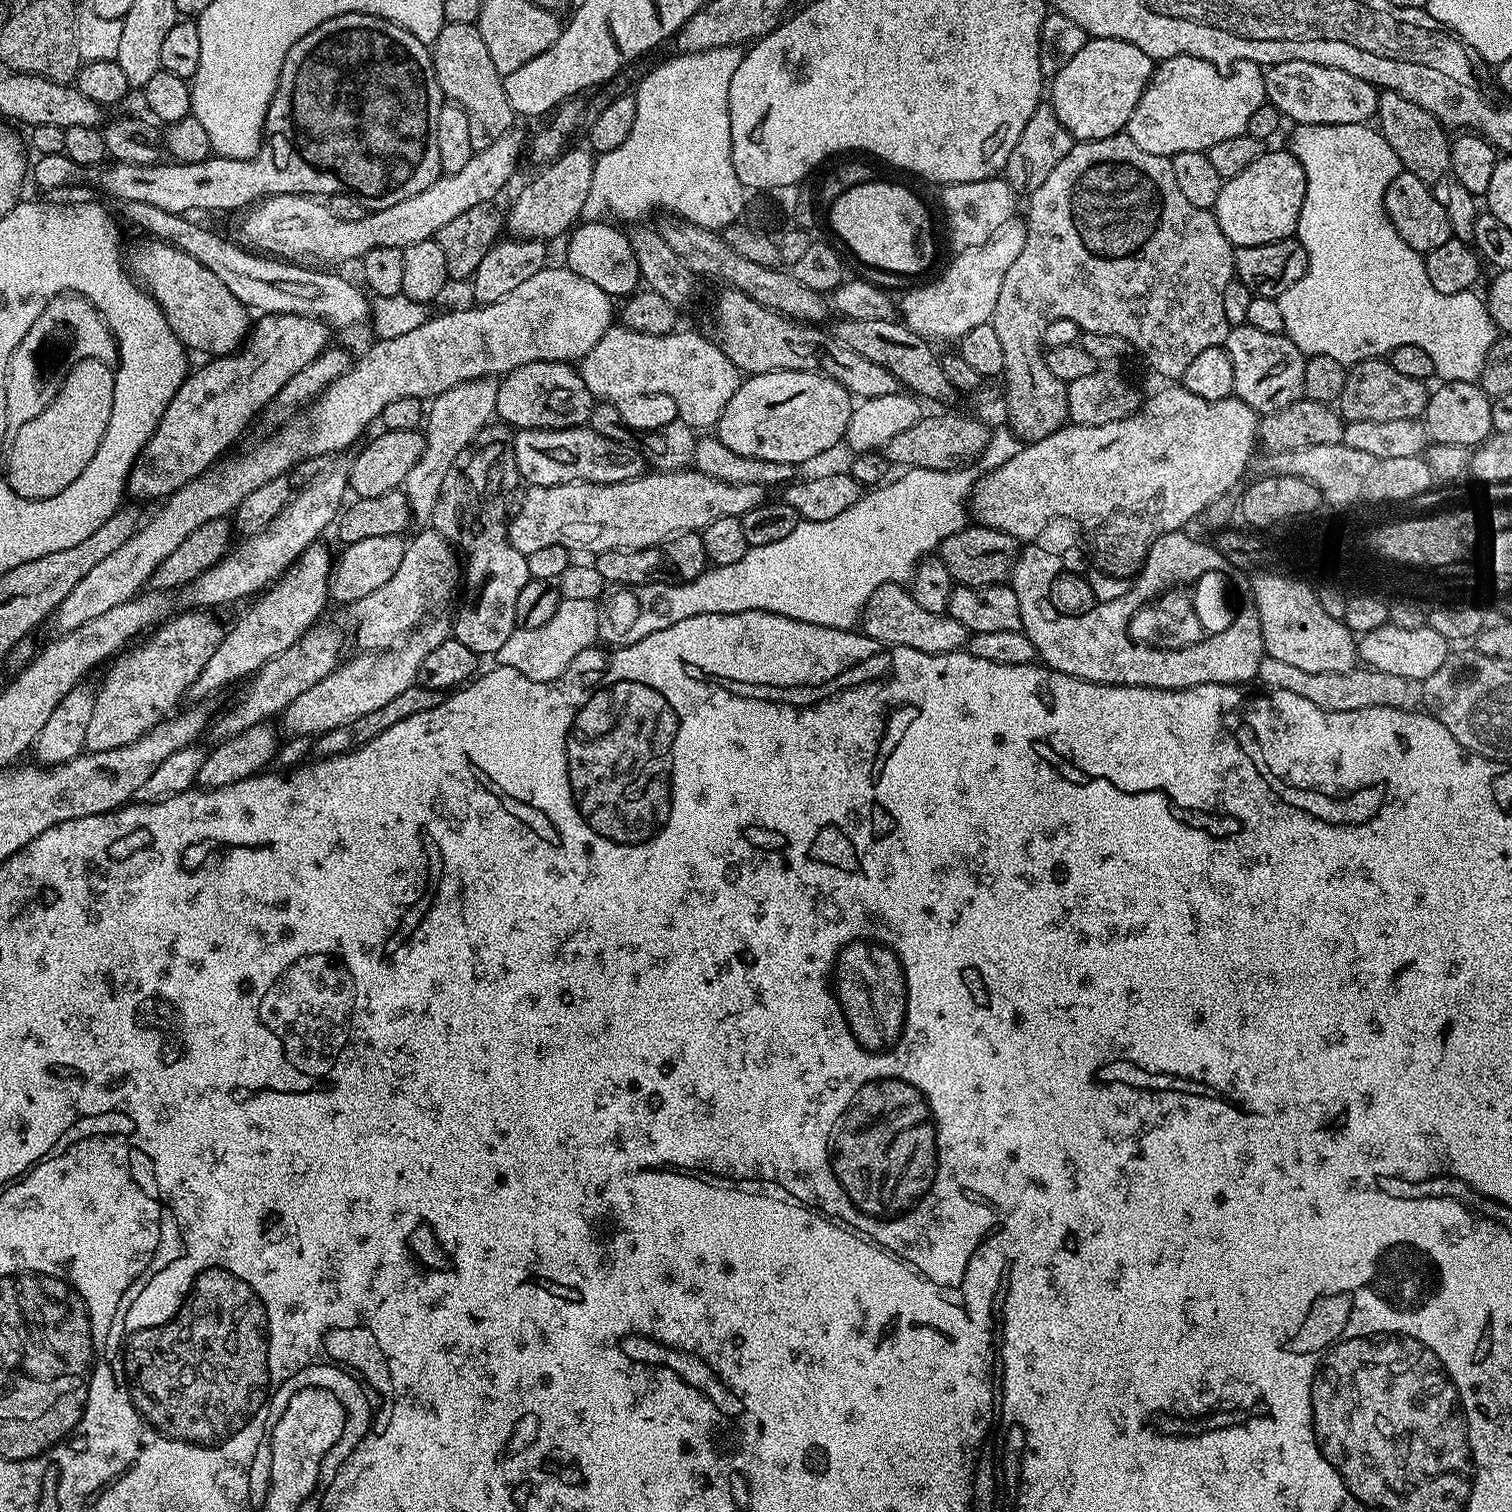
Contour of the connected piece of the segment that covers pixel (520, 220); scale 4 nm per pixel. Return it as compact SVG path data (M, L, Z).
M572 146L561 152L557 160L541 167L537 171L540 173L517 194L512 209L506 212L507 231L513 237L526 240L552 242L555 236L563 237L582 217L582 206L586 206L590 194L595 165L593 153L587 147Z

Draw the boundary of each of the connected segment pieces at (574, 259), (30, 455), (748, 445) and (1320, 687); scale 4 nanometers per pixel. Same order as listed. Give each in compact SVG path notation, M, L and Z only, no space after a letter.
M584 222L571 231L567 237L569 240L566 266L572 272L586 278L586 282L594 282L594 286L606 290L608 296L628 298L642 284L638 258L632 249L629 233L619 232L614 225L608 223L612 222Z
M82 359L75 361L70 372L61 379L56 395L53 396L47 410L20 426L13 433L12 446L8 454L8 466L4 478L11 489L24 500L45 500L62 492L74 482L79 474L90 464L91 458L101 445L106 427L110 422L114 398L113 367L105 359Z
M757 372L741 379L738 390L734 390L734 398L730 398L730 402L726 402L726 410L722 410L720 421L714 426L714 435L716 439L722 442L722 446L727 446L728 449L734 450L734 454L742 454L746 458L765 460L766 462L803 466L807 460L812 460L815 456L820 456L823 452L830 451L839 440L841 443L845 439L853 407L854 397L852 393L846 391L837 380L832 380L829 376L819 372Z
M1266 654L1260 659L1258 680L1259 683L1265 684L1263 686L1265 689L1290 690L1290 694L1299 694L1301 698L1314 702L1314 706L1322 706L1322 710L1327 712L1333 712L1334 710L1366 710L1370 706L1390 706L1410 712L1419 709L1422 704L1421 681L1402 678L1398 674L1382 674L1378 670L1367 666L1357 666L1351 672L1339 672L1338 674L1309 674L1306 670L1298 670L1298 666L1281 662L1279 658L1270 658Z

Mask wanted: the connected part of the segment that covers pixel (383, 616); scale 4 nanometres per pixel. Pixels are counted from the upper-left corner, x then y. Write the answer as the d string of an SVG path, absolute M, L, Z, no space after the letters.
M427 531L405 543L402 566L398 566L394 578L374 590L374 594L366 594L366 598L354 606L356 636L364 640L368 647L365 649L391 650L397 647L409 633L420 627L429 615L428 608L442 603L451 594L452 583L461 579L462 564L459 559L456 561L457 549L445 540L441 532Z

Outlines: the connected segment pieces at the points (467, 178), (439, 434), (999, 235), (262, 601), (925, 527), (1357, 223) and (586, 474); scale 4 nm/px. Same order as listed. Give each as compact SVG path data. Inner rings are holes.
M516 130L508 131L498 142L486 146L486 150L473 152L470 162L466 162L466 167L458 170L458 174L449 176L440 175L434 182L434 186L426 186L422 194L414 194L414 198L406 198L402 202L397 202L395 206L386 206L386 210L377 212L369 211L358 222L338 222L334 214L330 214L327 203L319 199L305 196L268 196L261 199L258 206L247 209L248 217L244 220L244 236L253 244L253 249L267 254L272 258L304 258L300 256L317 256L320 260L325 260L325 265L340 266L347 260L359 261L365 254L375 248L408 248L414 242L426 242L433 239L453 218L458 218L458 214L466 214L470 206L478 206L495 201L496 195L508 184L508 179L516 172L516 163L520 160L520 136Z
M492 378L467 380L431 401L426 412L424 452L418 462L414 462L410 474L406 474L402 485L402 491L407 494L408 504L412 507L413 517L432 517L438 494L442 490L442 478L446 478L446 470L450 470L454 461L461 459L464 453L469 451L471 444L468 443L493 423L491 420L496 416L497 402L498 384Z
M1013 218L1002 222L1002 226L982 246L959 249L956 257L949 262L948 269L933 284L912 288L898 300L902 323L929 342L956 342L974 330L974 326L989 323L998 302L998 290L1002 290L1002 278L1006 278L1006 270L1010 270L1018 254L1022 254L1022 246L1026 246L1027 229L1023 219Z
M320 542L309 545L279 580L248 604L253 603L237 618L236 625L225 631L218 650L210 654L210 662L206 662L202 674L189 686L186 693L189 701L204 702L200 700L222 691L239 676L251 677L267 660L294 646L319 621L316 619L330 604L330 581L334 571L334 556L322 545Z
M965 466L963 468L953 468L951 472L943 472L942 470L926 470L925 468L910 468L901 471L901 476L897 478L893 484L889 482L881 483L879 486L873 487L871 490L865 491L861 495L860 500L854 502L848 510L845 510L836 518L829 521L814 522L801 519L798 526L794 526L794 530L790 530L790 534L786 534L786 538L782 538L779 542L770 542L767 546L754 546L749 548L746 555L738 558L738 562L733 564L718 564L709 566L704 569L702 575L693 580L683 582L657 582L655 584L641 584L638 592L640 592L640 600L635 596L635 591L632 590L616 590L608 601L599 605L600 613L600 634L603 643L608 646L623 646L625 644L633 644L642 638L646 638L650 634L658 634L658 630L666 630L666 626L674 626L674 622L682 622L682 618L694 618L698 614L738 614L748 610L762 610L763 612L777 612L786 618L801 620L807 624L817 624L826 628L847 628L855 629L861 623L864 607L866 602L874 594L874 590L878 590L878 586L883 584L898 584L901 586L907 585L911 581L912 576L916 573L916 565L921 560L925 559L929 554L935 553L940 547L940 543L946 538L950 538L950 534L958 534L963 528L969 527L970 512L969 512L969 497L972 495L973 488L976 487L976 481L980 479L981 469L976 469L976 466Z
M1298 124L1291 130L1293 132L1286 144L1287 151L1292 152L1294 158L1298 158L1298 162L1302 162L1306 174L1306 198L1302 202L1302 214L1298 218L1294 236L1306 250L1308 268L1305 270L1304 276L1298 278L1298 282L1294 282L1294 286L1290 286L1286 290L1286 294L1282 294L1276 300L1278 310L1282 310L1284 335L1290 337L1294 346L1298 346L1298 350L1304 357L1325 356L1334 358L1334 362L1342 362L1345 366L1357 364L1360 360L1379 360L1387 357L1398 346L1422 346L1422 350L1426 350L1426 354L1430 354L1430 359L1434 361L1436 376L1441 381L1479 381L1486 362L1486 354L1490 354L1490 346L1496 341L1498 329L1490 318L1487 303L1481 297L1479 300L1475 296L1477 294L1475 291L1442 294L1438 290L1434 290L1434 286L1430 286L1430 278L1426 278L1424 256L1412 249L1400 237L1398 230L1394 230L1384 209L1386 186L1390 186L1390 182L1394 178L1398 178L1398 174L1402 171L1398 154L1394 154L1394 146L1390 146L1390 142L1386 142L1383 134L1368 124Z
M590 426L562 430L521 428L511 437L510 451L516 459L521 481L545 488L555 484L617 484L638 479L645 475L646 456L639 447L630 445L606 438Z

